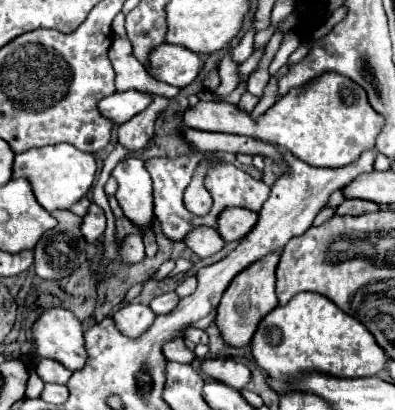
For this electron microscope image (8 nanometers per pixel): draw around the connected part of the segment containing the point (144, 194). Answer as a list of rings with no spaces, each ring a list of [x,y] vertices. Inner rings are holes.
[[[128,157],[114,167],[112,177],[118,183],[116,199],[122,205],[124,215],[144,231],[146,257],[154,257],[158,251],[158,245],[150,229],[150,221],[154,215],[152,181],[144,167],[144,161],[138,157]]]

